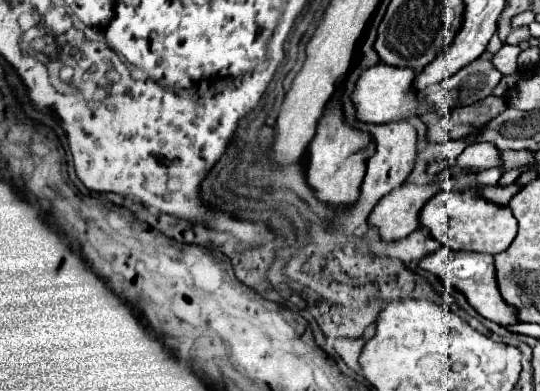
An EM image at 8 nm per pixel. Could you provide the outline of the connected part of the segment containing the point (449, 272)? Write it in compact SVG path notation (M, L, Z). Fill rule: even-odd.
M440 247L434 253L428 253L420 263L422 269L438 275L448 287L458 289L460 293L464 293L464 297L468 299L468 303L486 319L494 321L494 323L502 323L502 325L510 325L516 323L516 311L510 309L510 305L504 303L504 299L500 297L498 285L496 285L496 277L494 277L494 257L492 255L484 255L484 253L468 253L468 251L452 251L446 247Z

